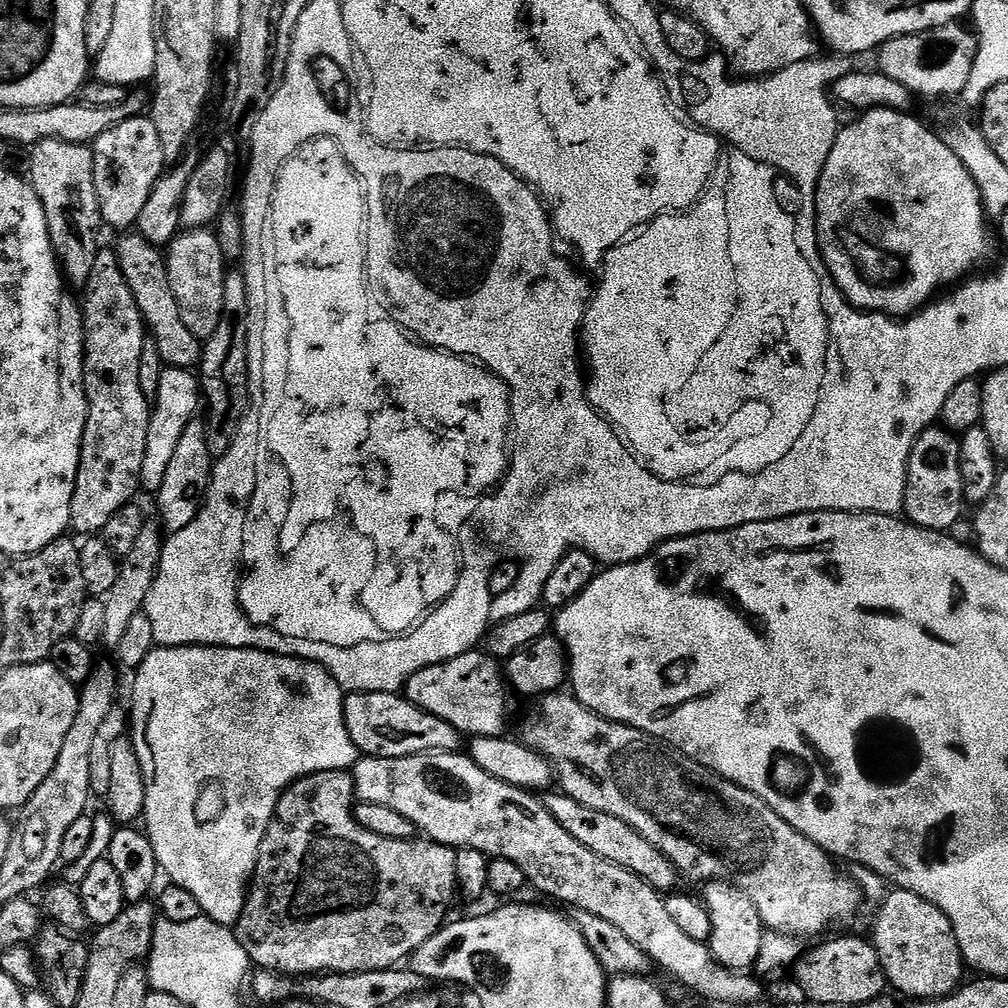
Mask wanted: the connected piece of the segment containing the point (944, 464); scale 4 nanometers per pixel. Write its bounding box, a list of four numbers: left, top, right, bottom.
[903,426,966,533]

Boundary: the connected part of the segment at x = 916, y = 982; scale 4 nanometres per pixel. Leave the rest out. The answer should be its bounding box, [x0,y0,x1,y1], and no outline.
[872,888,966,1000]

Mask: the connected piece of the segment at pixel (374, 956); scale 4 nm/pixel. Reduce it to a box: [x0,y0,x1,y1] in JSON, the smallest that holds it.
[234,770,458,978]

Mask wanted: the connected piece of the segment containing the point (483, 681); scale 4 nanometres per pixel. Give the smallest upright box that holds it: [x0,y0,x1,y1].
[402,650,510,737]

